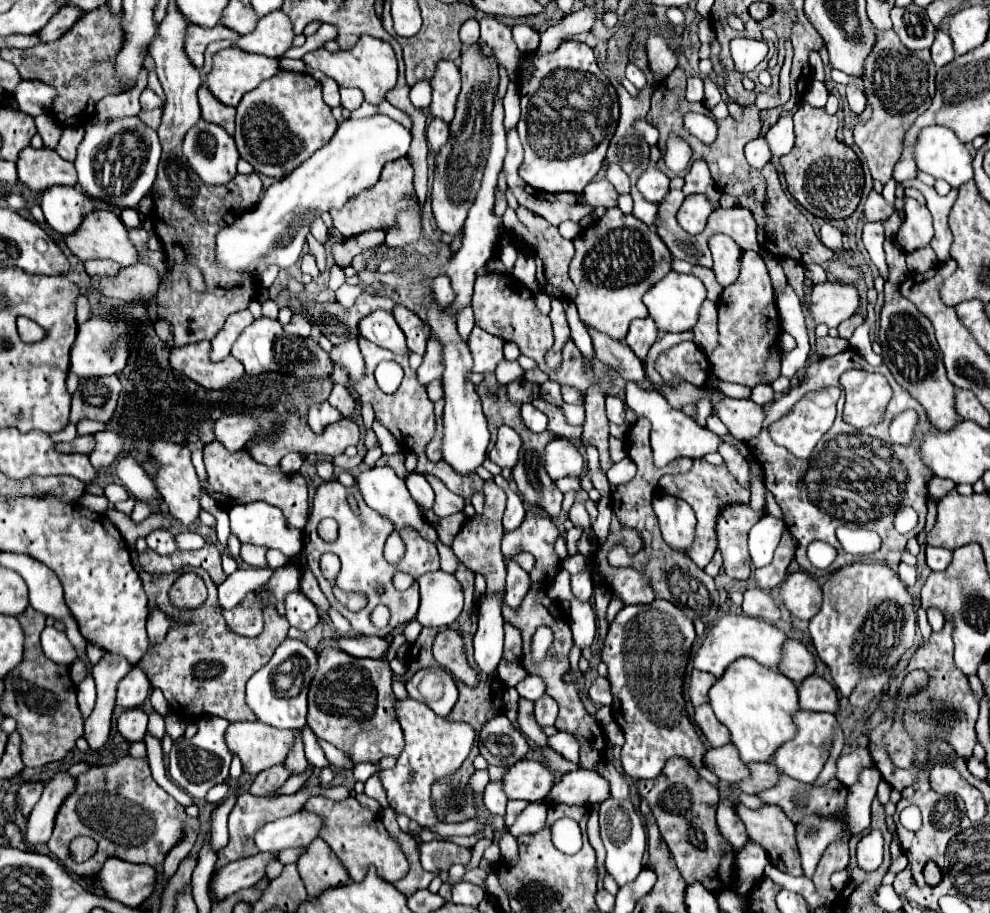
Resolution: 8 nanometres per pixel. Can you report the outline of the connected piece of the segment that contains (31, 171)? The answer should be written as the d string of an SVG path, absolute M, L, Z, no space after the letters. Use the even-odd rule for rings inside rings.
M25 147L19 153L17 161L19 181L25 183L29 189L41 193L55 185L77 185L75 165L61 159L57 153L49 153L47 149L33 149Z

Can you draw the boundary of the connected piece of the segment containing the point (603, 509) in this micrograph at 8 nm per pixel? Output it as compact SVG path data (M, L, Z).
M603 497L597 503L597 507L599 507L599 517L597 517L595 525L593 525L593 531L597 535L597 541L603 543L603 539L607 539L607 535L609 535L609 523L611 523L611 515L613 513L611 513L611 505L609 505L607 497Z

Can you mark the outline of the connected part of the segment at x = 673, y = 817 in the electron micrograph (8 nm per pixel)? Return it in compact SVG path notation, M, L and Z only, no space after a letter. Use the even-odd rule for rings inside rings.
M671 757L657 779L639 781L637 791L649 801L649 807L657 819L661 835L671 847L671 855L687 883L699 881L709 891L729 889L734 882L735 851L719 835L715 823L715 811L719 803L717 787L709 785L683 757Z

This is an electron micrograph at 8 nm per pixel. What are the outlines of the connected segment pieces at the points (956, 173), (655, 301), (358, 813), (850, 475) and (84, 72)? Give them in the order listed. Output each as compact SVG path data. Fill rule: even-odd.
M925 127L919 133L915 157L919 171L943 179L951 187L961 187L973 179L973 157L965 143L947 127Z
M671 271L643 295L643 303L647 305L649 315L657 323L659 331L683 333L683 331L691 331L695 327L695 323L699 319L699 309L701 309L705 297L707 297L705 285L695 275L681 275L681 273Z
M319 795L307 799L305 809L313 811L325 819L325 827L321 829L319 837L335 851L335 855L341 859L341 863L345 865L345 869L349 871L353 881L361 881L367 875L367 869L371 865L389 883L395 883L407 875L409 863L407 863L397 839L393 839L387 833L385 825L381 823L381 813L369 811L355 797L347 797L343 801L333 801L333 799L319 797Z
M847 347L845 351L837 353L835 357L825 357L825 359L819 359L817 363L809 363L803 383L797 389L791 389L787 393L787 397L781 397L773 403L765 405L765 409L767 409L767 419L763 423L763 431L755 439L747 441L747 447L749 447L751 455L755 457L755 461L763 467L765 487L775 495L777 503L781 505L781 509L785 513L787 529L797 539L795 559L801 565L801 569L805 569L813 577L823 577L823 575L829 575L829 573L841 569L843 565L849 565L859 559L855 555L845 553L835 537L837 527L843 527L843 525L847 525L851 529L865 527L865 529L877 531L883 539L883 545L875 553L875 559L887 561L887 563L899 563L901 551L907 543L907 535L901 535L895 531L895 525L893 525L895 513L903 505L913 507L919 513L919 525L915 531L915 533L919 533L925 525L927 483L933 475L931 475L931 469L925 467L923 459L919 459L917 443L901 449L901 445L897 447L887 439L885 429L887 429L889 421L895 417L895 413L905 411L905 409L915 409L919 415L927 415L925 409L893 379L891 371L885 365L871 367L853 347ZM853 367L887 375L889 385L893 387L893 399L887 409L887 421L881 423L881 427L871 427L871 429L863 429L863 431L853 429L851 425L847 425L841 419L841 407L843 407L843 397L841 397L837 403L835 425L821 437L821 441L817 443L817 447L813 449L809 459L799 459L799 457L791 455L785 447L775 445L775 441L769 437L767 427L785 416L785 413L791 409L791 405L795 405L805 393L819 391L823 387L839 387L839 375ZM879 429L883 429L883 431L879 431ZM817 539L825 541L837 549L835 565L827 567L825 571L815 569L807 559L807 545Z
M101 5L85 13L61 39L33 49L3 49L1 59L13 63L23 79L39 79L57 89L53 117L59 125L87 125L95 115L99 99L123 91L115 79L115 55L119 55L119 47L123 47L123 29L119 27L119 19L121 15L111 15L111 9Z

